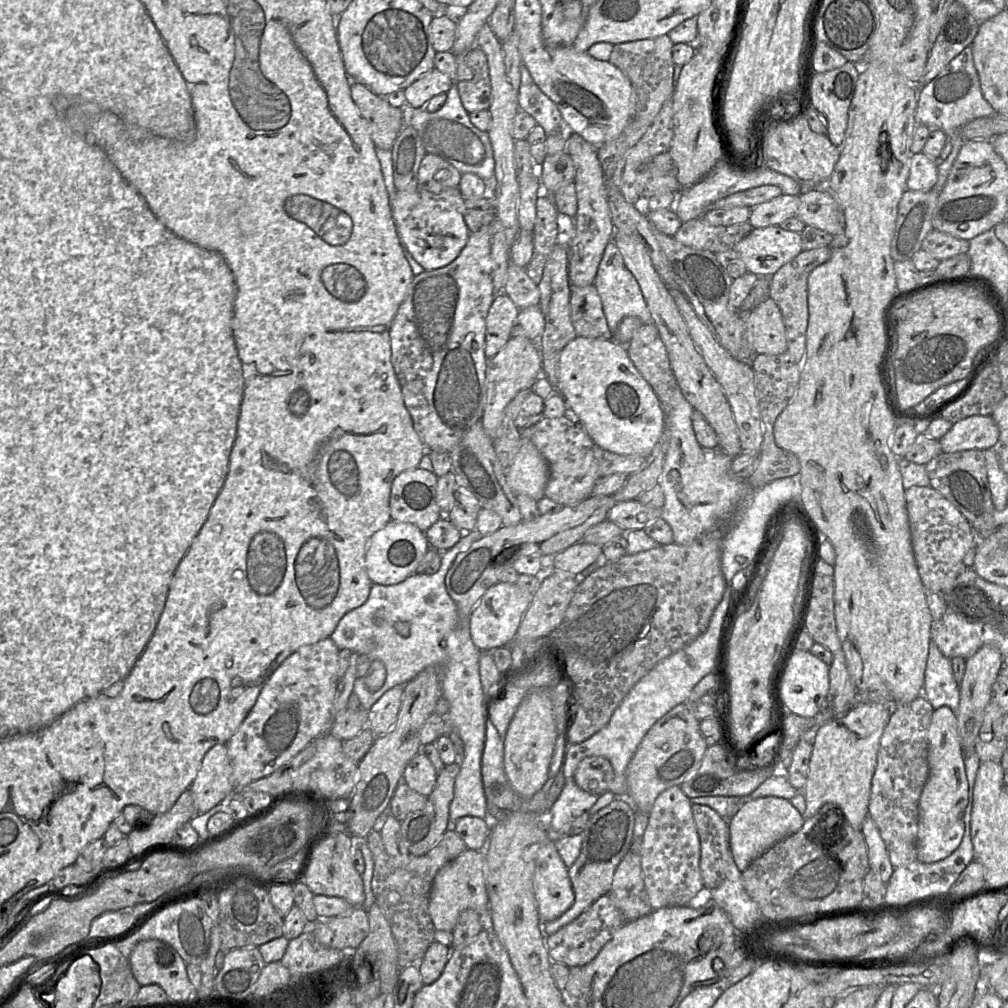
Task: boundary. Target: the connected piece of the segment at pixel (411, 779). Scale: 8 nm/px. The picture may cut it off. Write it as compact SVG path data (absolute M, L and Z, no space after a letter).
M423 752L416 754L407 764L402 781L421 795L429 796L433 791L438 773Z

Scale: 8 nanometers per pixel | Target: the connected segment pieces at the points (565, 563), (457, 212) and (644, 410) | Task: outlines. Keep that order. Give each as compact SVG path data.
M579 541L555 554L553 566L557 570L576 575L593 564L601 553L601 546Z
M458 187L441 193L431 193L418 188L413 191L397 191L391 209L401 242L425 270L450 264L467 244L471 232L464 220L464 198Z
M576 336L573 340L571 340L560 353L558 381L556 384L555 392L559 393L563 397L569 413L580 423L580 425L584 428L584 430L595 443L595 445L609 452L621 455L640 455L643 457L647 457L663 434L664 412L657 396L655 395L653 389L648 384L648 382L640 375L640 373L635 368L633 362L628 356L626 345L621 345L613 339L606 340L601 338L587 338Z

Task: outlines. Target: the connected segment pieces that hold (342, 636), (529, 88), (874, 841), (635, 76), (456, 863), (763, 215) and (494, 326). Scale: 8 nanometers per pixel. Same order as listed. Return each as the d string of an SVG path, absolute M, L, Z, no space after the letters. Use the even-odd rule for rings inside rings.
M476 529L462 532L466 532L466 534L462 534L459 542L441 553L440 567L436 573L432 575L415 573L394 585L373 583L367 601L360 607L347 612L329 637L339 650L349 649L358 655L367 655L371 661L380 660L384 663L386 678L379 690L370 691L365 685L364 678L357 677L354 681L353 693L358 696L363 709L367 711L386 691L397 685L404 686L426 667L440 665L443 668L442 697L449 702L449 712L446 715L446 733L444 735L448 736L448 730L456 730L464 744L463 756L459 757L457 761L460 764L460 771L455 780L454 798L449 808L449 819L454 822L465 816L478 817L484 820L487 814L487 799L483 788L481 761L486 739L488 710L486 707L487 698L480 680L479 658L481 651L471 639L469 619L459 617L457 606L445 587L446 574L456 556L466 551L473 542L483 537ZM377 614L380 616L380 621L375 623L374 616Z
M521 65L518 89L519 110L530 114L546 135L556 133L564 126L561 114L550 98L537 86L525 65Z
M868 815L862 824L870 869L873 870L886 885L890 880L894 867L890 862L886 845L874 820Z
M668 34L655 38L614 44L608 61L618 67L629 78L635 93L635 110L623 132L617 138L597 149L598 159L605 178L612 177L620 159L649 129L664 102L672 96L675 66L671 52L673 45L674 43Z
M471 849L464 851L436 873L429 899L429 914L435 929L439 931L452 932L460 913L467 909L472 909L481 916L483 929L490 929L490 907L485 884L485 857L480 852Z
M782 194L751 208L748 221L753 228L779 225L789 218L796 217L799 204L800 194Z
M504 292L497 293L486 317L485 356L495 356L511 337L519 309Z

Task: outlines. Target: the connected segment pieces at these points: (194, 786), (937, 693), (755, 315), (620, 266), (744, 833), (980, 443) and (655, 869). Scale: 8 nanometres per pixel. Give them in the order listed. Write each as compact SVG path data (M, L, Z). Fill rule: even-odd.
M226 744L214 745L204 755L189 787L197 814L203 814L219 803L226 803L232 797L231 773Z
M932 640L929 643L922 695L934 709L947 706L957 717L960 685L954 678L951 659L945 657Z
M770 297L745 314L745 338L754 354L779 355L786 351L781 311Z
M613 240L605 248L595 276L594 286L600 297L603 312L612 334L615 333L621 320L627 316L637 317L643 324L653 323L640 286L634 275L626 268L623 256Z
M767 796L747 801L729 820L728 825L730 849L738 870L742 873L775 843L799 831L804 820L790 800L785 798Z
M990 415L969 416L954 423L939 442L944 453L997 448L999 429Z
M672 786L657 796L648 814L648 825L642 837L642 875L653 910L685 906L698 896L704 887L700 872L700 854L700 840L690 798L679 786Z

